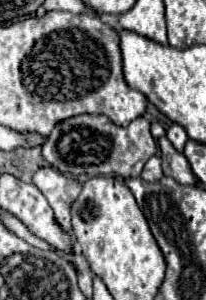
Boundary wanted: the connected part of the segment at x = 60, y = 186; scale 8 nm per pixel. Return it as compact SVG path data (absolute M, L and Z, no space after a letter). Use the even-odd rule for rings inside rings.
M45 167L39 169L33 177L35 185L39 187L39 191L47 197L49 205L55 211L55 217L59 221L59 225L71 233L71 221L69 221L69 209L71 203L77 199L81 185L75 179L69 179L65 175L61 175L57 169L53 167Z

